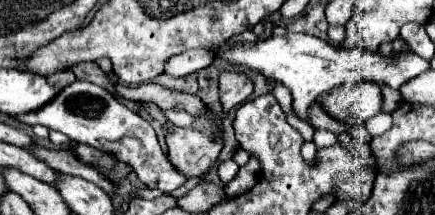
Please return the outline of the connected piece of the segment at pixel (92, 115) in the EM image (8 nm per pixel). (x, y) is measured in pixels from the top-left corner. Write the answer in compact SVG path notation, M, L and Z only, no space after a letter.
M74 82L66 86L44 108L40 108L38 112L30 112L26 116L18 116L18 120L30 126L42 124L50 130L60 130L78 144L88 144L100 152L116 156L120 162L130 164L134 172L138 174L138 178L148 188L158 188L164 194L172 194L176 188L180 188L188 180L188 176L178 172L174 164L170 164L168 156L164 156L150 122L130 112L122 102L118 102L112 94L108 94L104 88L96 84Z

